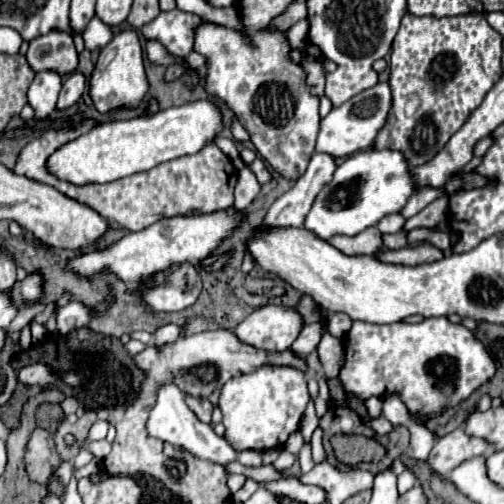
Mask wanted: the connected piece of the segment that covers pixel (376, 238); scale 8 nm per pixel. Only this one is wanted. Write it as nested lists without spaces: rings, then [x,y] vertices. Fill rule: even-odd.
[[[367,228],[365,232],[357,236],[333,236],[329,240],[335,248],[341,248],[341,252],[349,252],[349,256],[359,256],[359,254],[373,254],[377,248],[383,246],[381,242],[381,232],[377,228]]]

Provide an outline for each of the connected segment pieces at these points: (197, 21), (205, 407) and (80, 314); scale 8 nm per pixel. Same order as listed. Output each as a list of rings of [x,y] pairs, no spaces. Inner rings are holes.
[[[161,12],[153,22],[141,28],[145,38],[159,38],[163,46],[175,54],[185,56],[193,50],[195,30],[201,26],[201,16],[189,12]]]
[[[187,396],[185,398],[189,410],[201,420],[201,422],[211,422],[211,412],[213,412],[213,404],[207,400],[207,398],[193,398],[193,396]]]
[[[69,302],[59,308],[57,312],[57,332],[59,334],[69,334],[75,328],[87,326],[91,320],[91,312],[85,304],[81,302]]]

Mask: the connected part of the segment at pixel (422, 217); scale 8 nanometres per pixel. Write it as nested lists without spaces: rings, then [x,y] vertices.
[[[441,196],[437,200],[433,200],[429,206],[425,206],[419,214],[415,214],[413,218],[409,218],[403,226],[403,230],[413,230],[417,226],[427,226],[427,228],[433,228],[433,226],[439,226],[445,218],[447,218],[447,198]]]

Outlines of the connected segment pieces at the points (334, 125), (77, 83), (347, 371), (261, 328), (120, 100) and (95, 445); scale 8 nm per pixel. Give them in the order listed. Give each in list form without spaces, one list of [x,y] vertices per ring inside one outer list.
[[[379,82],[377,86],[353,96],[339,108],[333,108],[323,120],[317,136],[317,152],[329,152],[333,158],[345,158],[361,148],[371,148],[377,132],[385,126],[387,114],[391,110],[391,88],[389,82]]]
[[[73,72],[63,82],[63,88],[61,88],[59,100],[57,100],[57,110],[71,108],[83,96],[83,92],[85,92],[85,76],[79,72]]]
[[[425,318],[423,322],[409,324],[363,324],[353,322],[351,330],[345,336],[345,364],[339,372],[339,382],[347,394],[367,400],[371,396],[399,396],[409,410],[409,416],[415,422],[427,422],[433,416],[443,414],[445,408],[453,408],[467,400],[471,392],[487,384],[497,372],[495,360],[487,352],[485,344],[475,338],[471,330],[459,324],[451,324],[447,318]]]
[[[269,304],[251,312],[233,332],[243,344],[267,352],[283,352],[293,344],[301,328],[303,320],[295,308]]]
[[[123,30],[101,50],[89,78],[89,98],[93,100],[97,112],[107,114],[119,108],[129,108],[129,110],[137,108],[143,102],[147,90],[149,90],[149,82],[145,76],[141,42],[133,30]]]
[[[95,440],[95,442],[89,442],[89,444],[87,444],[87,450],[89,450],[95,458],[99,458],[99,460],[103,460],[103,458],[109,454],[109,448],[111,448],[111,444],[109,444],[107,440]]]

